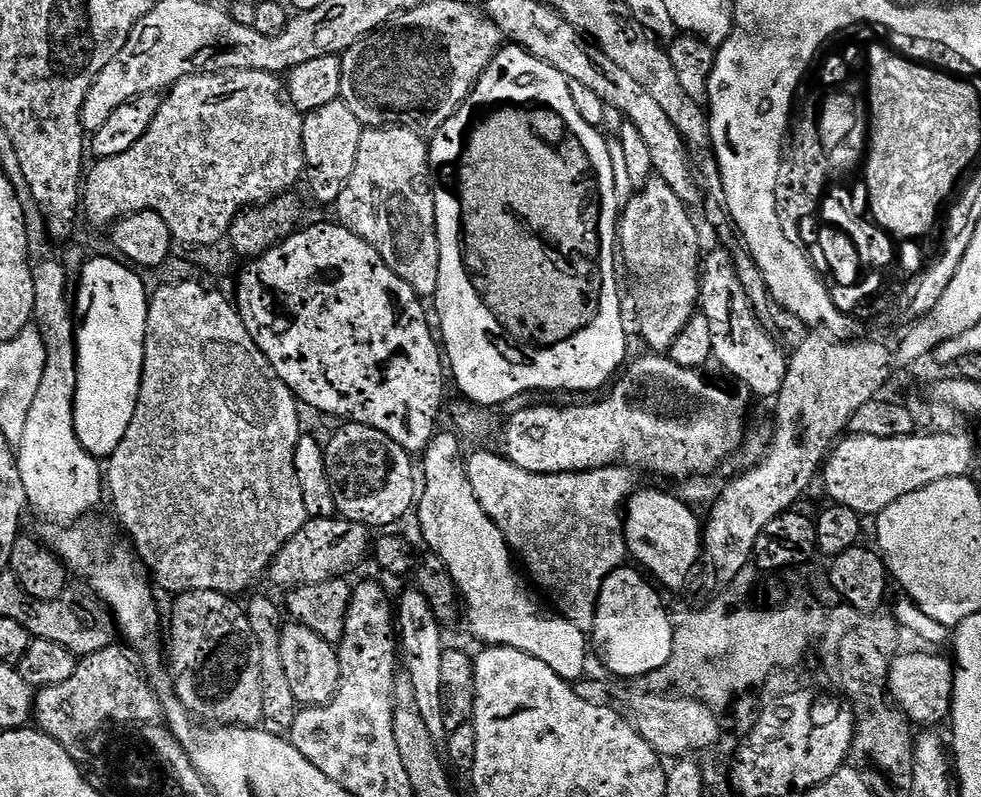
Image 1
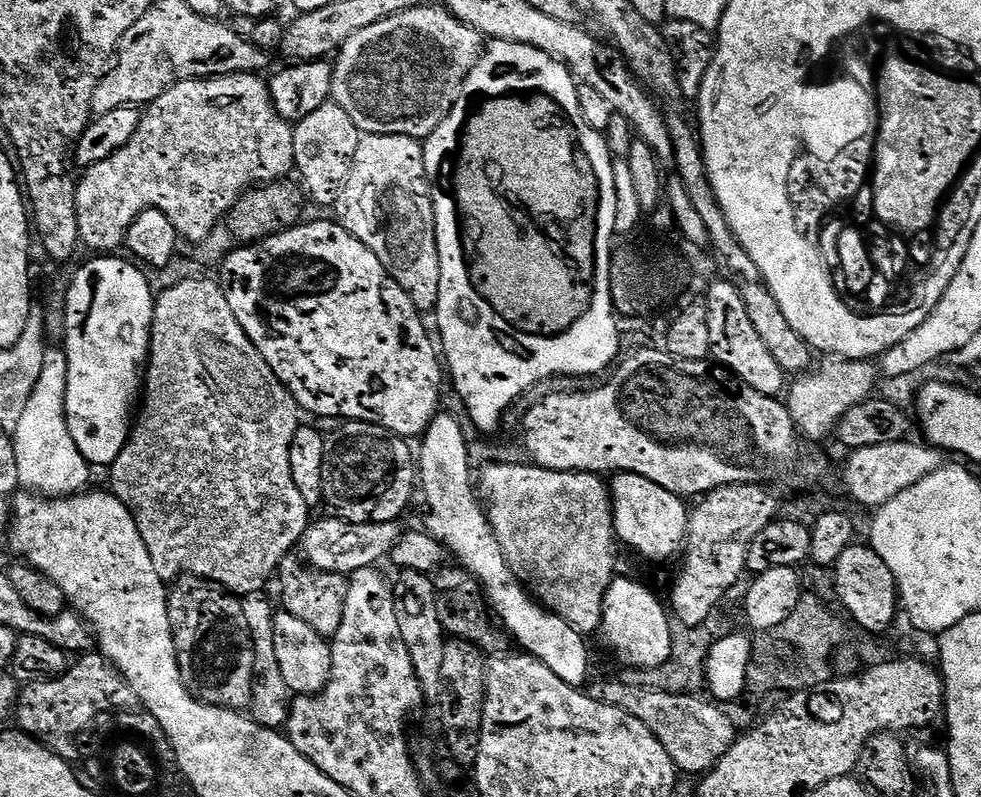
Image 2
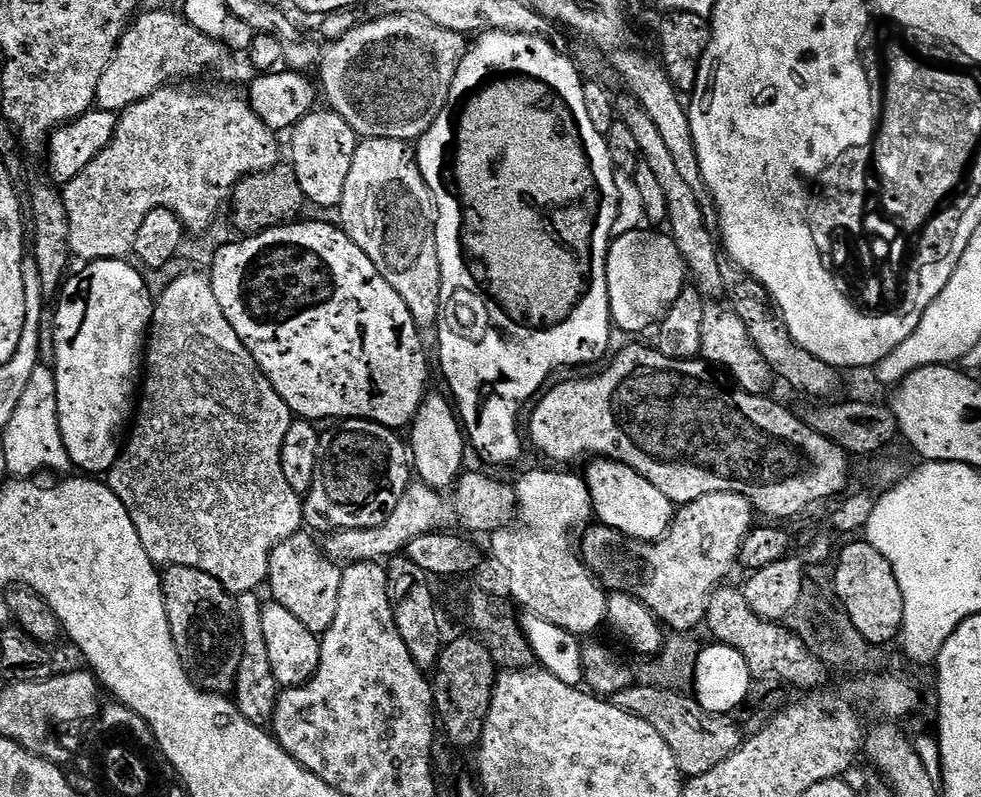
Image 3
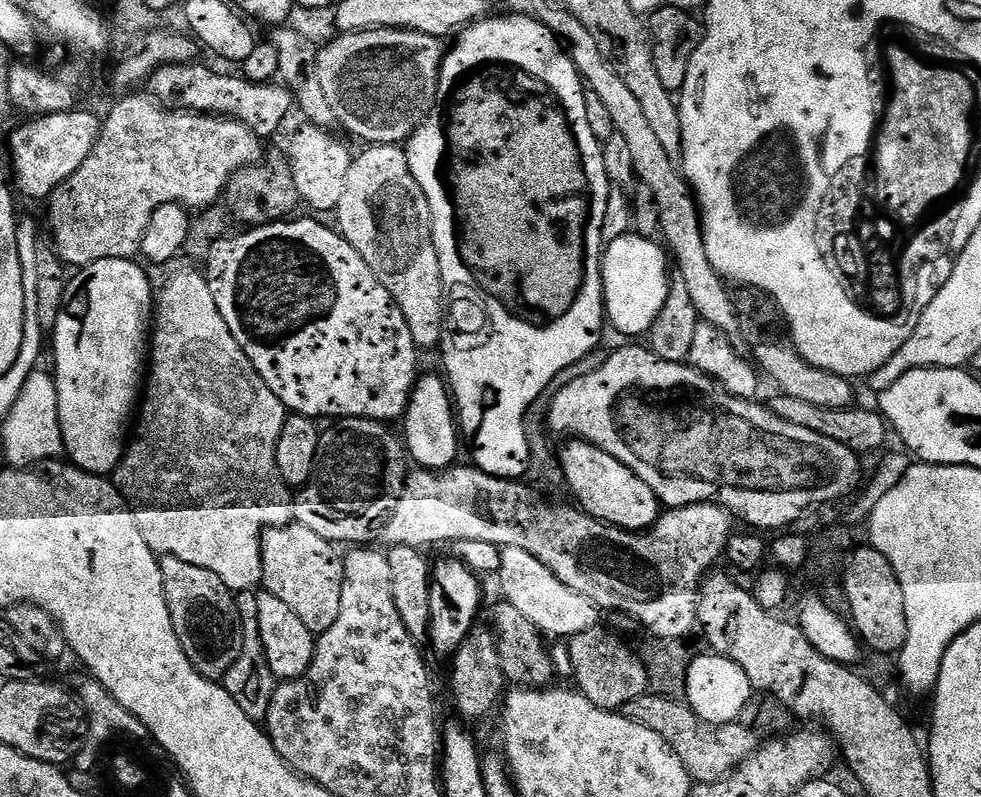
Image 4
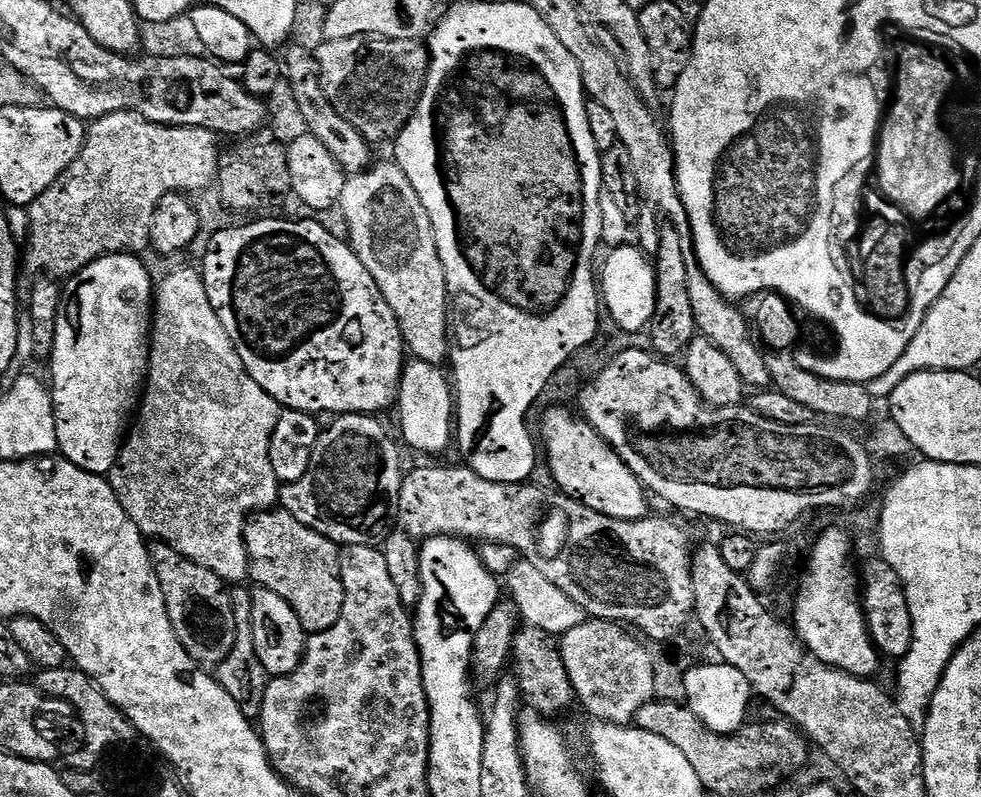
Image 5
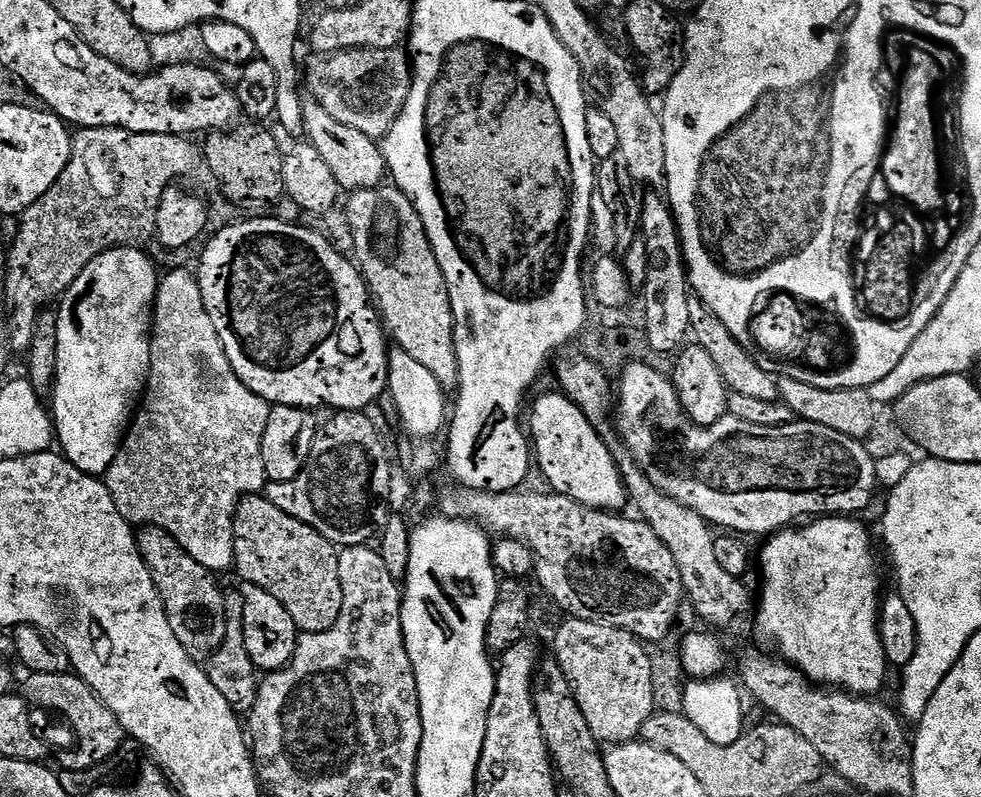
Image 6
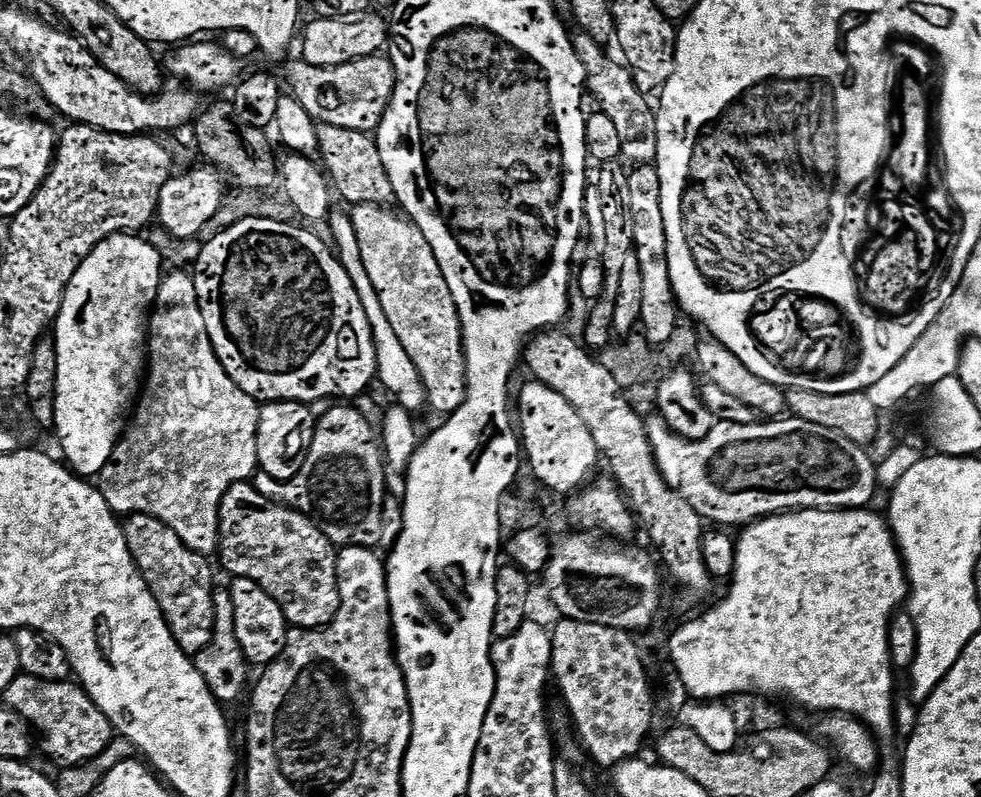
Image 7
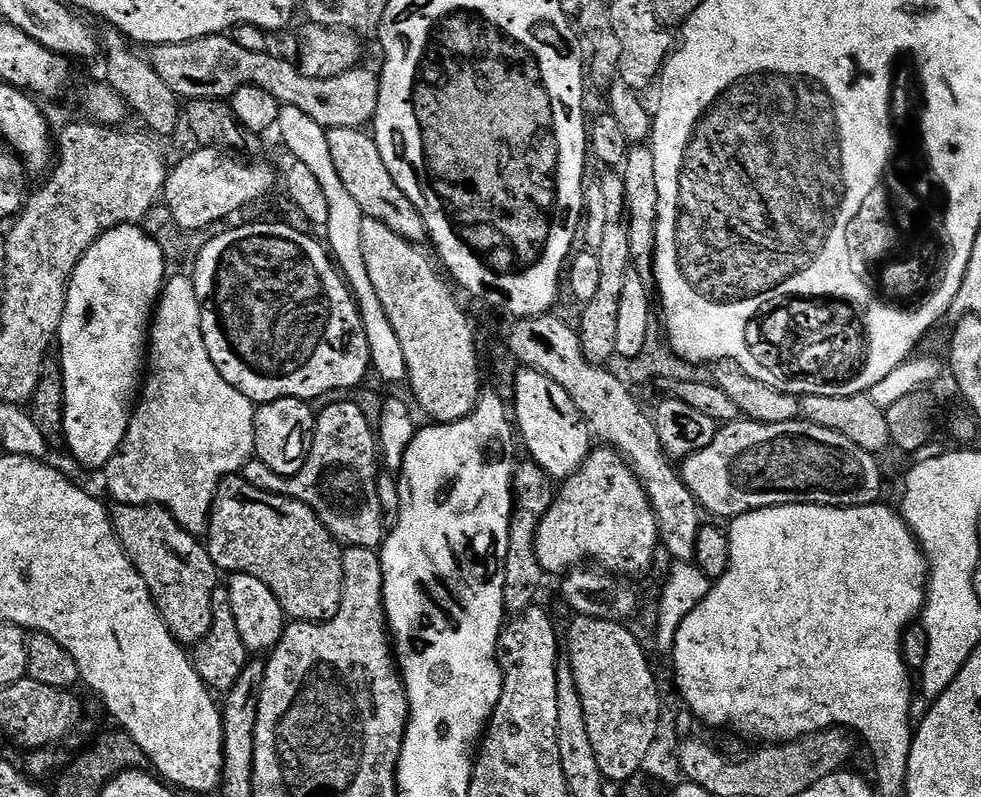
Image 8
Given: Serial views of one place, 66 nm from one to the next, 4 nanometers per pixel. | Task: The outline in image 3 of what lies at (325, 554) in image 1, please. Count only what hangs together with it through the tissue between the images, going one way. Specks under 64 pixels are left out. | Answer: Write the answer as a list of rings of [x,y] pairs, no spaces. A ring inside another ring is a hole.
[[[465,471],[454,485],[454,491],[451,493],[452,504],[448,504],[447,498],[444,497],[447,495],[443,491],[423,482],[409,483],[406,494],[402,494],[402,502],[394,506],[394,514],[390,514],[390,518],[386,518],[382,526],[366,530],[329,532],[322,540],[324,552],[335,564],[341,566],[375,564],[401,555],[414,538],[443,529],[447,525],[444,523],[451,516],[458,523],[465,524],[472,532],[491,534],[500,531],[501,528],[509,527],[518,512],[515,487],[503,484],[502,481],[495,480],[484,472],[467,472]]]

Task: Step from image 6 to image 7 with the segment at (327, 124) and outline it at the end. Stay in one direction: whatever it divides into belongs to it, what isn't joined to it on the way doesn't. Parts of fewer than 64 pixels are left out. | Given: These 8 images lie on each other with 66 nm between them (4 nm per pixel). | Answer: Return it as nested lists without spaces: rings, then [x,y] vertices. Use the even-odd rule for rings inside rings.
[[[321,124],[316,129],[318,134],[319,163],[328,173],[329,181],[335,195],[340,196],[348,206],[358,204],[391,205],[394,200],[394,186],[390,182],[390,174],[386,174],[386,166],[382,166],[382,154],[378,150],[375,139],[369,133],[358,130],[342,130],[342,126]]]

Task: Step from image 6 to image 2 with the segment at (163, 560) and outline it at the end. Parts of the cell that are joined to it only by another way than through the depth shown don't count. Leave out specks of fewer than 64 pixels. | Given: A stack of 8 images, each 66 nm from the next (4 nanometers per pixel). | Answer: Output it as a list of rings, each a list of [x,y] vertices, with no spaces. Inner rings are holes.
[[[183,575],[171,585],[168,613],[186,690],[201,704],[247,709],[252,703],[254,654],[243,603],[210,580]]]

